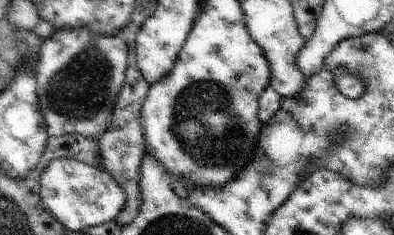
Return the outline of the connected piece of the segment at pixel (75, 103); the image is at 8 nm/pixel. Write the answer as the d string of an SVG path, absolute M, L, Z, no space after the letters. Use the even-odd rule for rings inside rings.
M86 24L82 25L82 29L60 29L60 31L55 31L52 37L49 37L42 45L40 49L40 59L38 59L38 67L36 67L36 79L38 97L40 99L40 111L44 115L47 133L49 137L60 137L66 134L80 134L86 137L86 139L100 139L112 125L112 113L114 113L114 103L116 103L116 97L118 93L122 91L122 86L124 85L126 70L128 67L128 43L126 43L126 36L124 30L120 29L116 35L94 35L86 29Z

